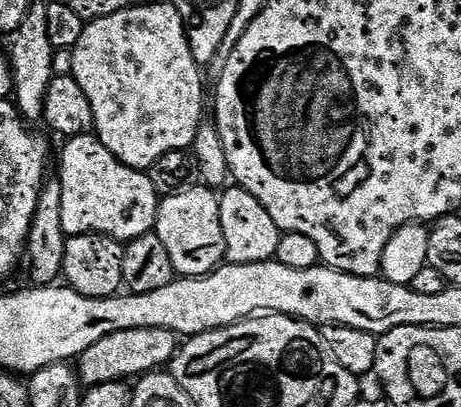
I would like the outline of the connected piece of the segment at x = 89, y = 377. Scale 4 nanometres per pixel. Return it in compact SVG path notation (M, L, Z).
M126 329L122 333L110 333L110 337L102 337L102 341L90 345L90 349L86 349L86 353L75 360L74 370L85 388L97 387L103 383L132 381L163 368L160 367L163 363L164 366L171 364L177 350L178 337L173 331Z

